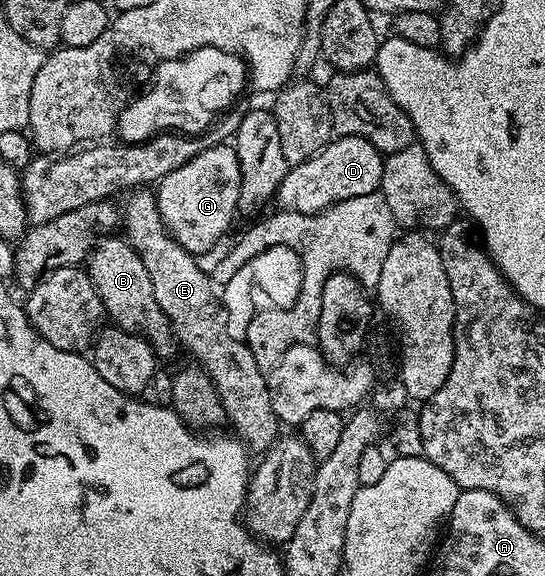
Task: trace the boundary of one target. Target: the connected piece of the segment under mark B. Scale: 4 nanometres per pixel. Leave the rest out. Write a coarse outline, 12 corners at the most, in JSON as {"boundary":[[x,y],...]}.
{"boundary":[[124,236],[100,238],[87,272],[116,328],[158,358],[179,353],[143,259]]}

